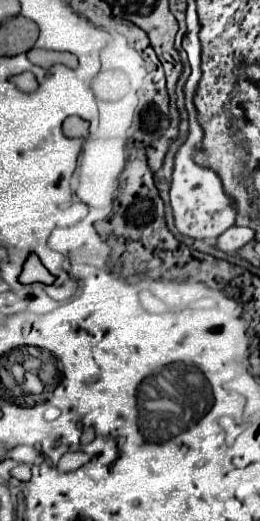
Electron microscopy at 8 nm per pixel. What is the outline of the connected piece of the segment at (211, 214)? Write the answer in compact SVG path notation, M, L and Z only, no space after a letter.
M189 120L189 134L187 140L179 146L175 154L175 166L171 174L171 208L173 208L173 218L175 218L175 228L189 238L195 240L215 240L219 234L223 234L227 228L235 224L235 210L233 210L233 200L223 192L221 180L213 170L197 170L193 164L195 156L195 136L197 136L197 126L199 122Z

